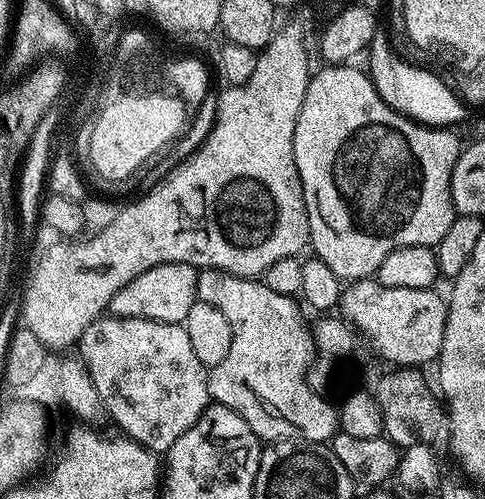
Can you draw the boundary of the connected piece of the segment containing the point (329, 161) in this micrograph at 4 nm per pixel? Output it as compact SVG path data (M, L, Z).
M323 66L320 72L318 69L312 75L305 94L305 102L301 106L297 118L293 150L309 218L310 247L312 249L315 247L314 255L321 262L325 262L325 266L329 266L329 270L333 270L333 274L337 274L340 281L354 282L374 277L379 271L381 262L385 262L385 254L389 254L401 246L430 248L439 244L441 238L445 238L445 230L449 230L449 226L457 215L451 197L451 175L461 151L461 143L459 144L458 138L451 132L454 131L448 130L446 127L428 127L426 124L416 123L401 113L395 112L378 96L374 82L366 72L349 69L346 66Z

